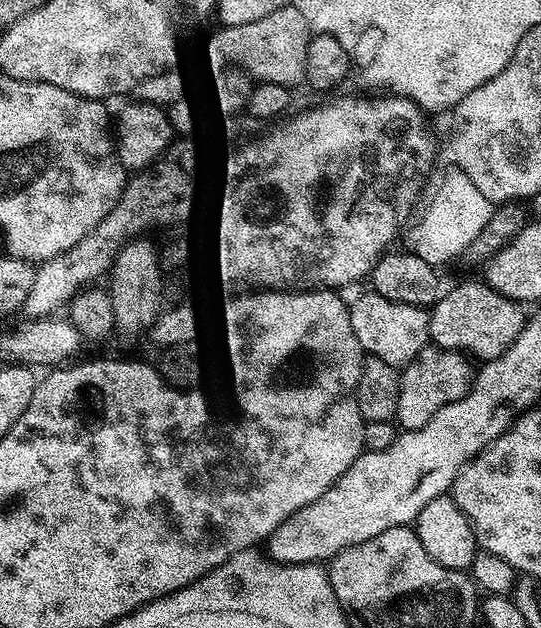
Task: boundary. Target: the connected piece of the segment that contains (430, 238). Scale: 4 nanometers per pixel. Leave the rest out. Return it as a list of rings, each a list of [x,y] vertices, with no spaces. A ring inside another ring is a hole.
[[[456,172],[455,177],[447,178],[443,185],[431,199],[429,207],[424,211],[418,223],[412,222],[405,231],[403,242],[406,250],[413,252],[417,257],[421,257],[423,261],[441,267],[443,263],[459,256],[462,252],[468,252],[471,243],[476,240],[477,235],[485,229],[485,225],[489,223],[489,217],[494,211],[494,204],[485,198],[484,194],[470,181],[467,174]]]

